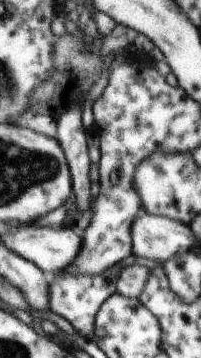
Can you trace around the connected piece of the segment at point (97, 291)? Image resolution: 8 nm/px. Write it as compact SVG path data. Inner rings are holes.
M60 271L46 274L48 279L49 311L63 317L78 335L91 339L98 309L116 291L114 284L99 276L73 276Z

